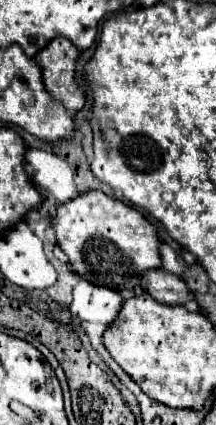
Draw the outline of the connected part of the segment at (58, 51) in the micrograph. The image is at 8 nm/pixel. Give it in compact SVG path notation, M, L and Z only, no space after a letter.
M64 37L52 39L34 57L42 67L42 81L46 91L58 99L70 115L84 107L84 93L80 93L74 81L74 65L78 49Z

